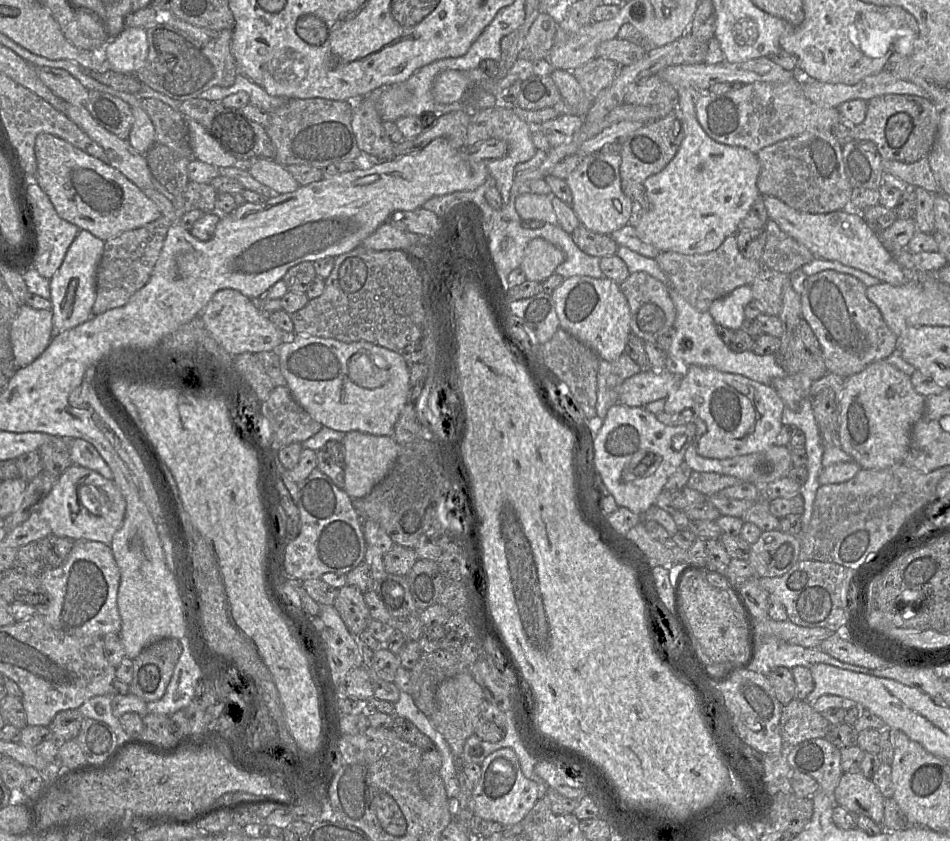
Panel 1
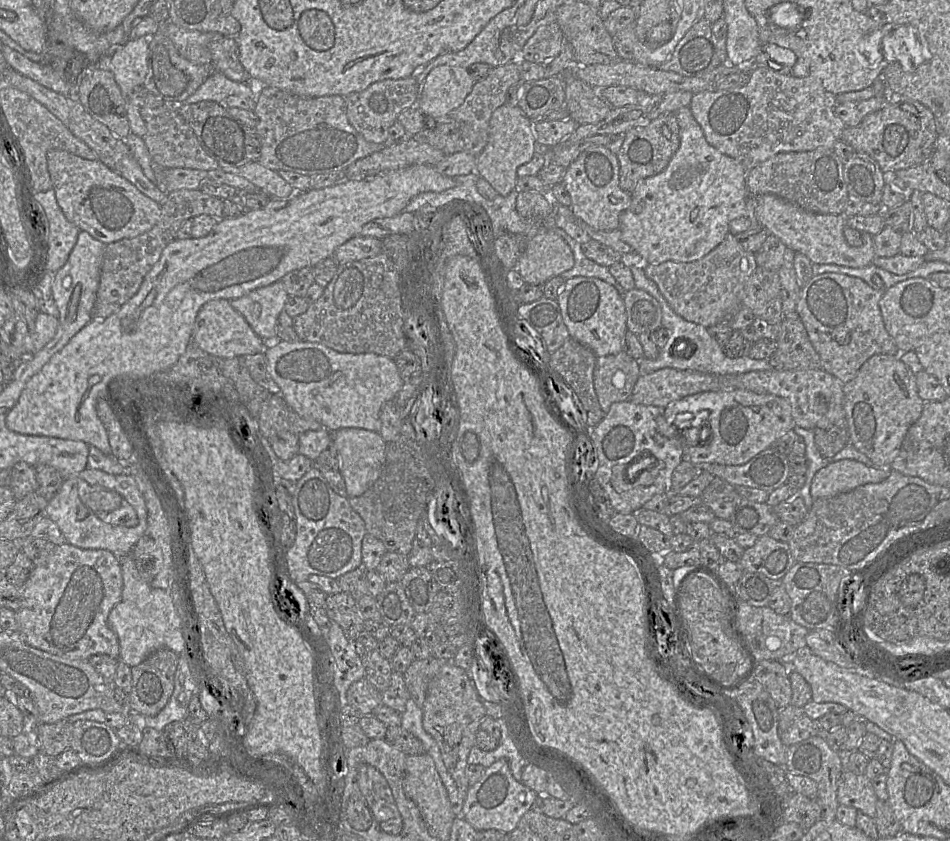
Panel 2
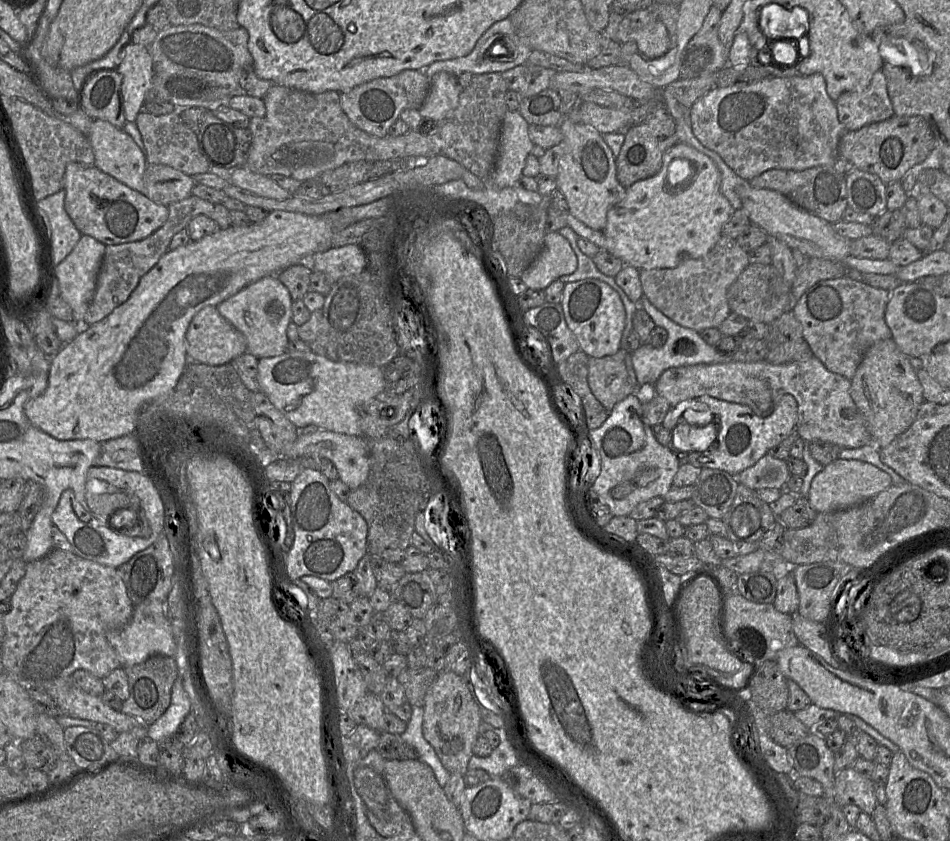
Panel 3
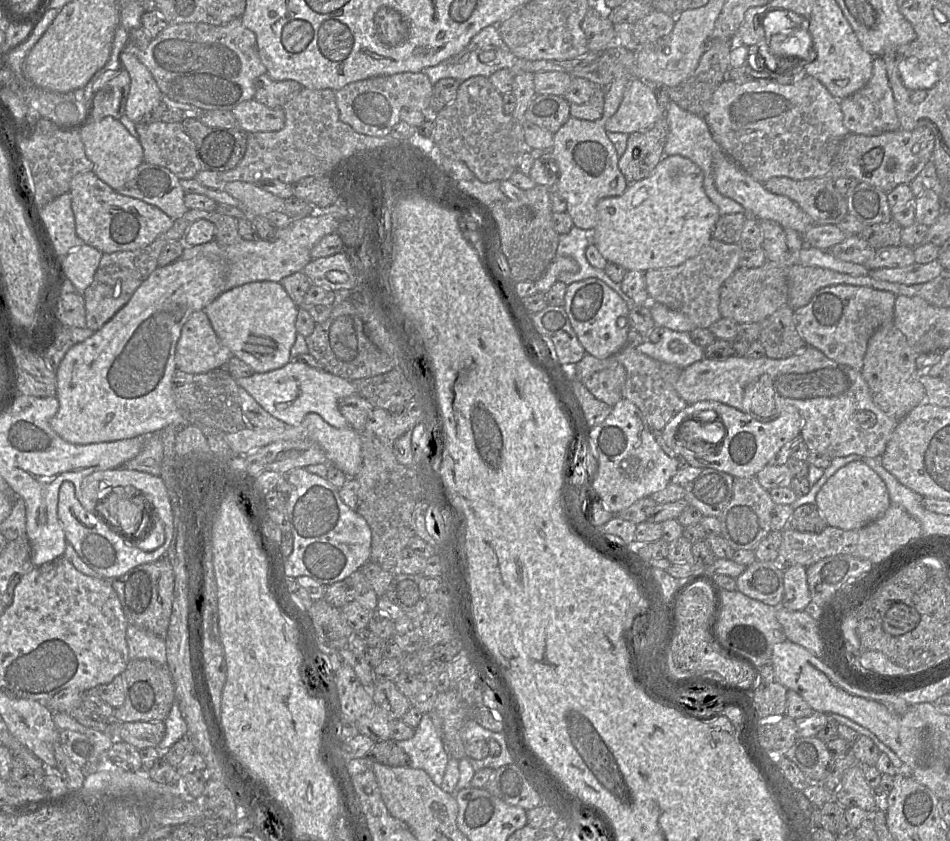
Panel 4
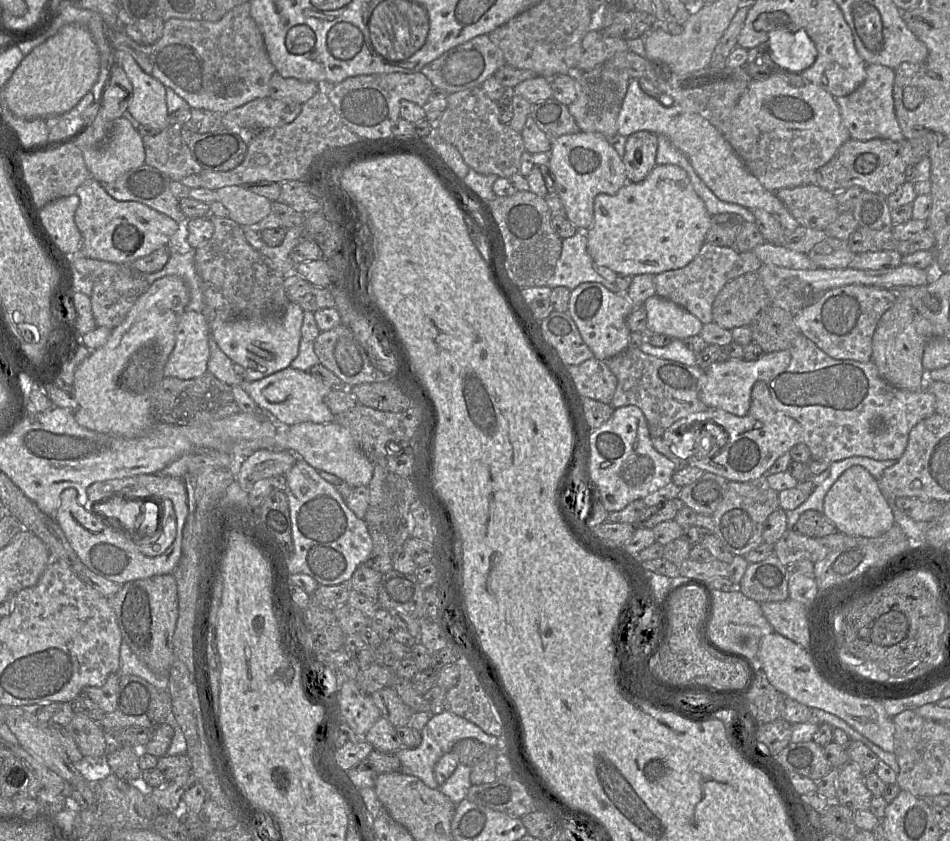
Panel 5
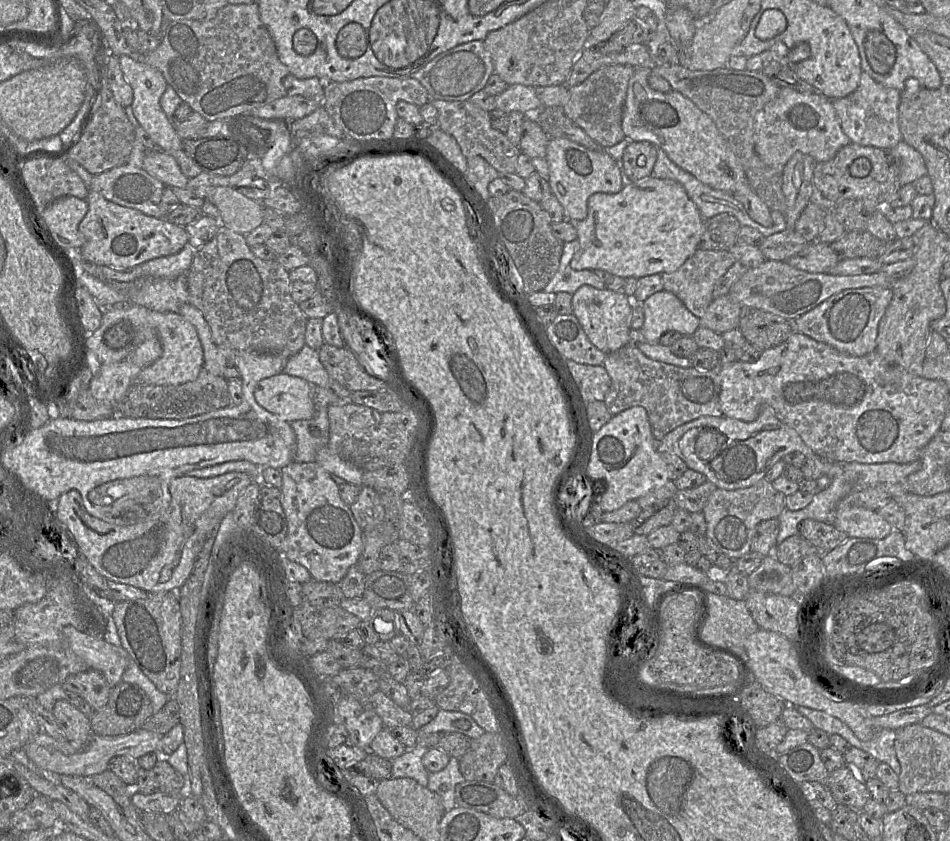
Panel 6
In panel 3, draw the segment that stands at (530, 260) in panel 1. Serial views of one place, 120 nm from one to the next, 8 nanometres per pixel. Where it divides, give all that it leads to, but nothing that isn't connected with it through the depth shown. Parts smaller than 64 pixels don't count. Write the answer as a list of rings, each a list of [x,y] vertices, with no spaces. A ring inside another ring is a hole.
[[[558,231],[548,232],[544,245],[520,279],[533,290],[545,290],[561,276],[570,275],[578,267],[577,257],[569,243]]]

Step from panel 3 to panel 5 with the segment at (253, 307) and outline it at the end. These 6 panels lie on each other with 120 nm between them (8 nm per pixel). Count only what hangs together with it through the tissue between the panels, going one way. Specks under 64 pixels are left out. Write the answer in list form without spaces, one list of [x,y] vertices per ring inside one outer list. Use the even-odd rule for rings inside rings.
[[[289,302],[283,312],[243,316],[234,320],[212,319],[210,335],[219,348],[245,369],[245,379],[256,381],[290,367],[298,355],[302,338],[304,310],[297,302]]]

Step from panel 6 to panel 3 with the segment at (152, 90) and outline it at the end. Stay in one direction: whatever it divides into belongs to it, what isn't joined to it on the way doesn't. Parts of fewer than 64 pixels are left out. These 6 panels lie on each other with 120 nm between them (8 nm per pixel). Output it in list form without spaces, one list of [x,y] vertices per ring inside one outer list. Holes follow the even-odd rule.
[[[128,43],[121,51],[121,61],[116,70],[122,77],[121,95],[125,118],[128,122],[135,122],[154,76],[149,46]]]

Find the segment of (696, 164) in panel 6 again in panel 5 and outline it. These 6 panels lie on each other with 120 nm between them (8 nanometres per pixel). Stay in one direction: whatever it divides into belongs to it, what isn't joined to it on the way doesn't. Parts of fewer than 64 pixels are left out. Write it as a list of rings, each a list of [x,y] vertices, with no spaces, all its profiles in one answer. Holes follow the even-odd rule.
[[[630,79],[617,119],[617,132],[628,137],[638,131],[649,131],[667,137],[687,157],[698,176],[720,200],[741,205],[751,211],[763,209],[775,216],[786,209],[776,193],[764,188],[724,135],[708,120],[681,106],[664,106],[659,100],[646,94],[637,79]]]

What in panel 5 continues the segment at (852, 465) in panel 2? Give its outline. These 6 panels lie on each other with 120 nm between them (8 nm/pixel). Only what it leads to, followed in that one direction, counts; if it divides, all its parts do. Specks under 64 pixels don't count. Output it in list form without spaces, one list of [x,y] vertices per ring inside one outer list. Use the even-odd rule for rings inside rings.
[[[858,465],[845,470],[832,485],[824,498],[822,513],[838,532],[848,536],[876,538],[895,524],[891,508],[879,489],[878,480]]]

